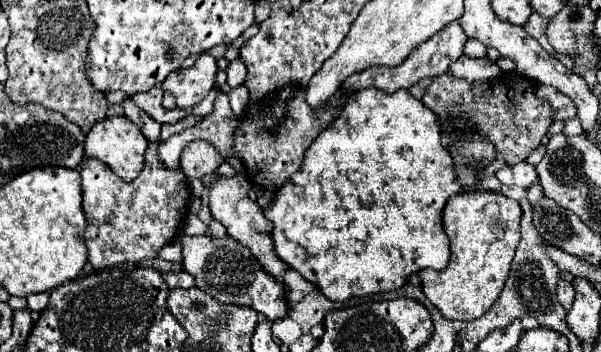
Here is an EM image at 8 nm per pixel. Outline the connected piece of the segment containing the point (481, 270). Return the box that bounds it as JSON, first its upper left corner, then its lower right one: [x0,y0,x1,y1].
[419,191,521,321]

